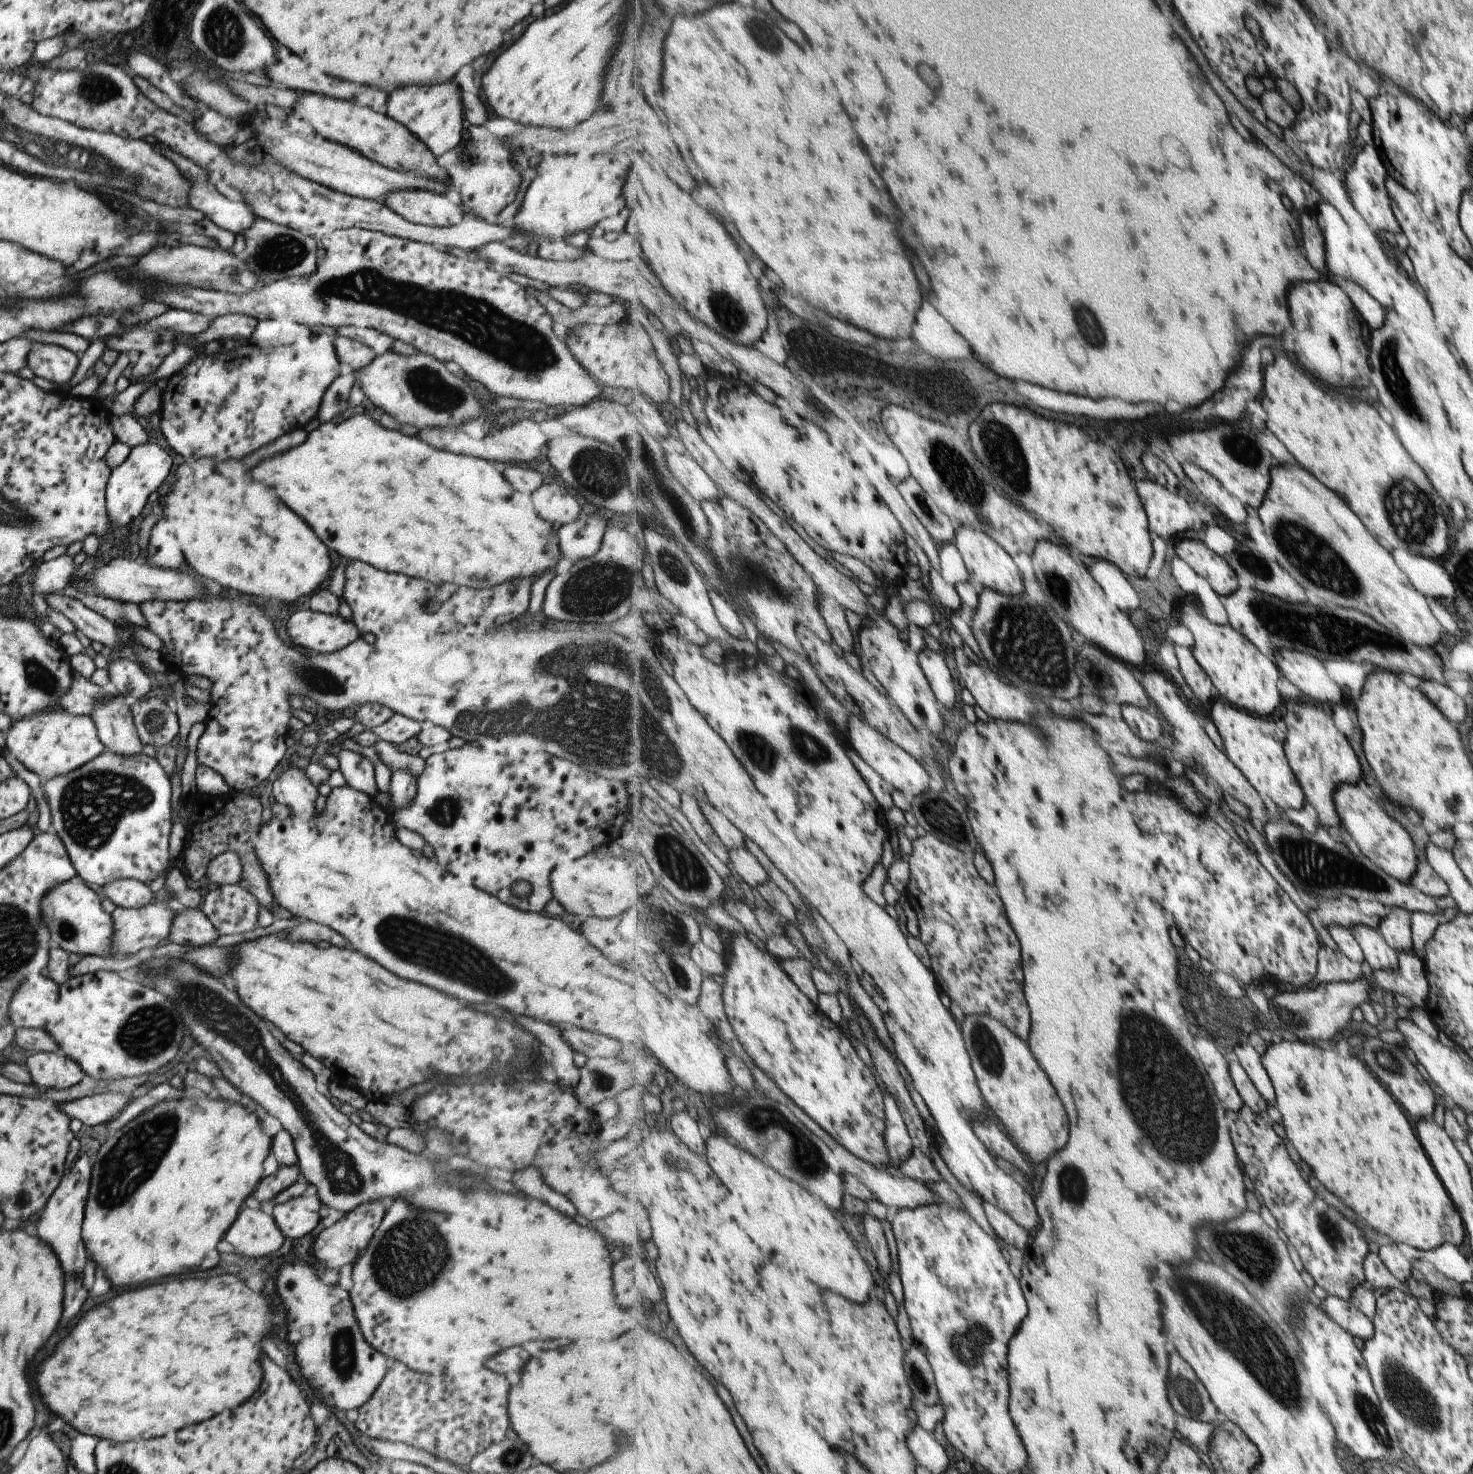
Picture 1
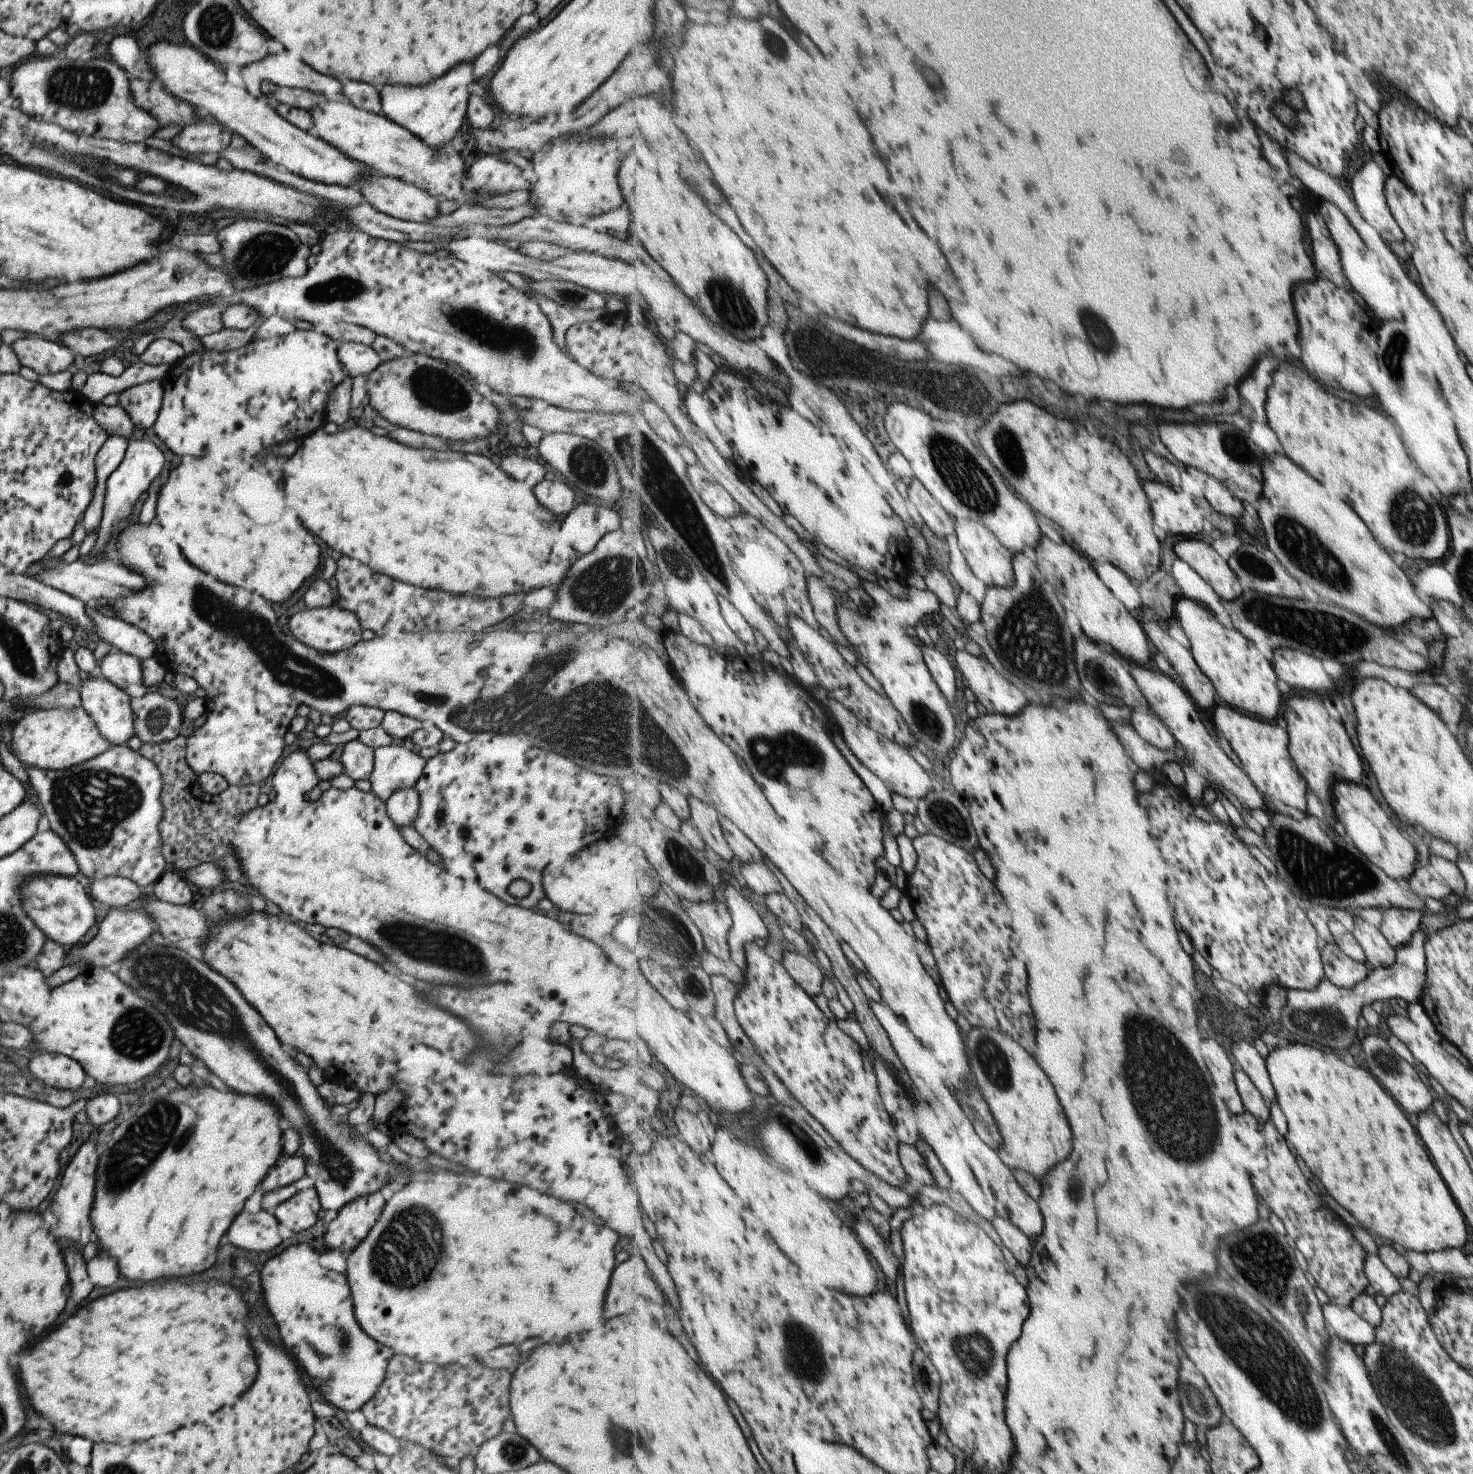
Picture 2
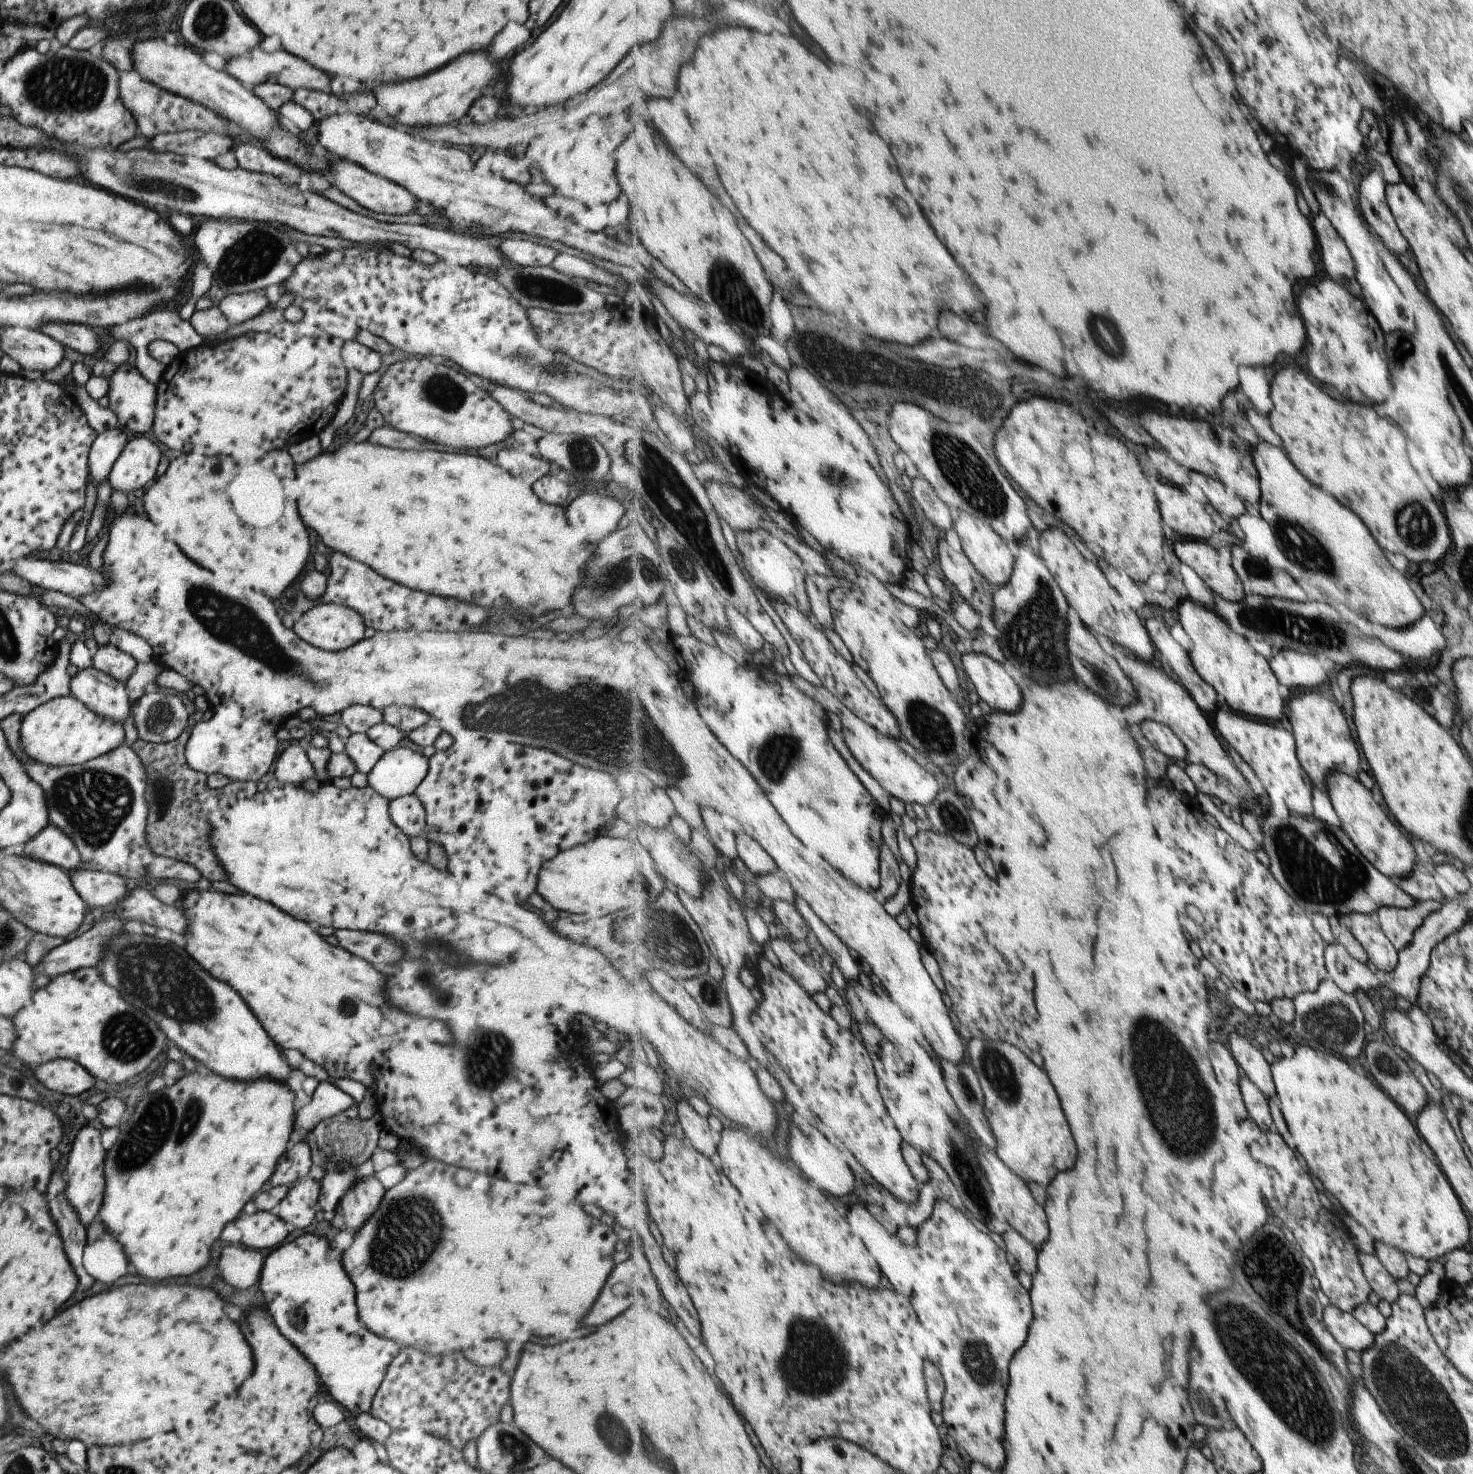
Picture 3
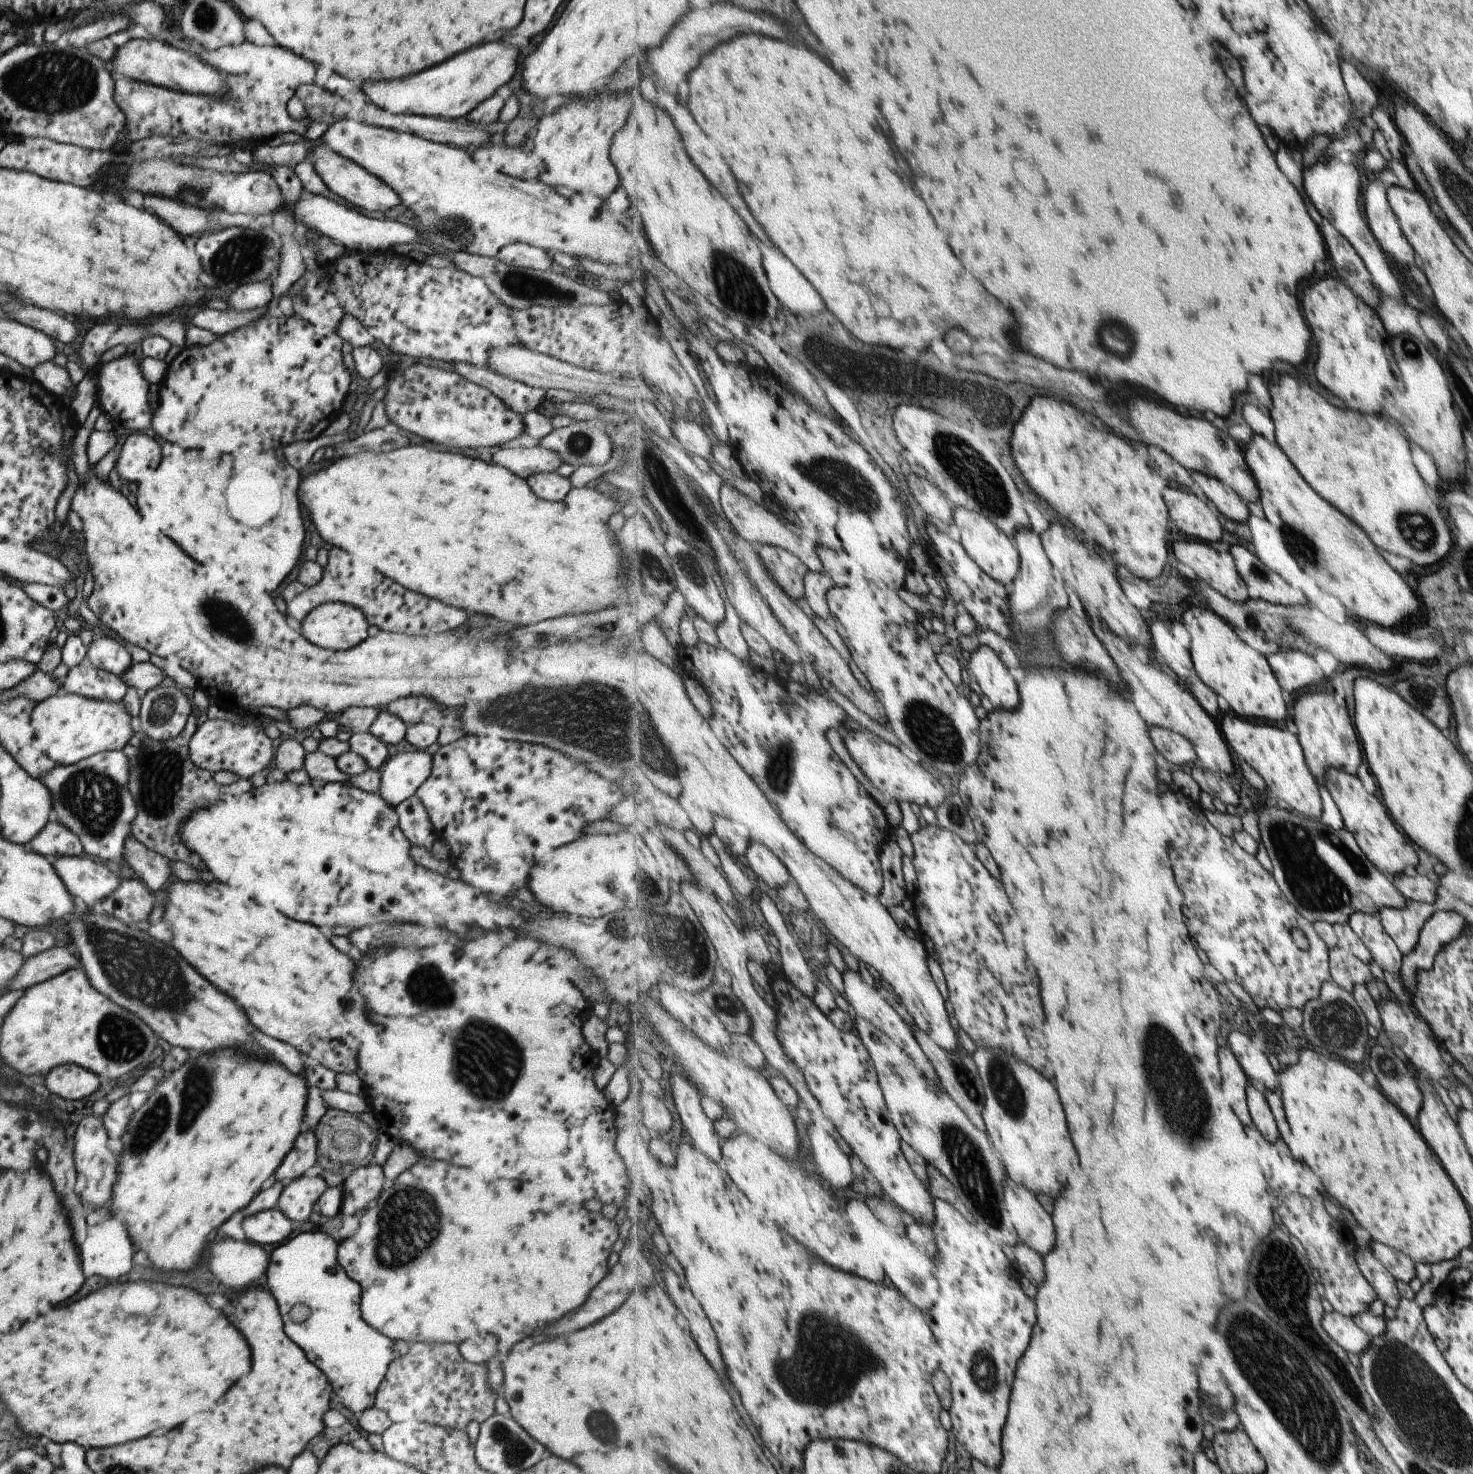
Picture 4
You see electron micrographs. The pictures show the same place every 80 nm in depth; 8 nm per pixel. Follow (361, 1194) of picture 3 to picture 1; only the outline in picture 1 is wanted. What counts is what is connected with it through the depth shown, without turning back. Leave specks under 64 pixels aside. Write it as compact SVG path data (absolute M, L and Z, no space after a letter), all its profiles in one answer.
M381 1200L364 1202L362 1205L355 1206L348 1213L343 1213L342 1217L328 1227L325 1227L314 1239L312 1253L319 1264L323 1262L326 1267L337 1270L343 1264L350 1264L358 1257L359 1253L367 1246L372 1234L379 1226L380 1220L385 1214L385 1208Z

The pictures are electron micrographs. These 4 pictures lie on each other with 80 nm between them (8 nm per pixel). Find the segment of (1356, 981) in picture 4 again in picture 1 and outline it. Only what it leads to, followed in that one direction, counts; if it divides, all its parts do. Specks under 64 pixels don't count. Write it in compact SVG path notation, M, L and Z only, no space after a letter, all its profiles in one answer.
M1323 945L1319 950L1319 974L1315 974L1315 978L1303 987L1311 989L1319 983L1346 983L1361 976L1360 964L1349 960L1341 951L1332 951Z

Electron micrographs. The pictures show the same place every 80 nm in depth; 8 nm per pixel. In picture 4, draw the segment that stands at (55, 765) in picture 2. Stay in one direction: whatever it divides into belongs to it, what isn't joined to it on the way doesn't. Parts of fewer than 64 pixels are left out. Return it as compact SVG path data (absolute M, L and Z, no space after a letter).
M58 691L54 695L39 701L31 711L31 734L37 736L37 740L47 740L47 754L55 756L55 760L61 765L70 765L85 757L93 756L105 751L119 751L131 738L131 716L122 701L111 702L107 699L82 697L78 694Z

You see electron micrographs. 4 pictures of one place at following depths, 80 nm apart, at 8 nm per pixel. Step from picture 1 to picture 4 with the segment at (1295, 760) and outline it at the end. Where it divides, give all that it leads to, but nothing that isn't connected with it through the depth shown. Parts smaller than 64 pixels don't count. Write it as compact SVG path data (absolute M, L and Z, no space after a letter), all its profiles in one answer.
M1309 692L1295 700L1294 721L1305 764L1315 780L1323 779L1327 769L1339 769L1355 775L1357 766L1361 764L1361 748L1345 706L1337 706L1336 700L1325 692Z

